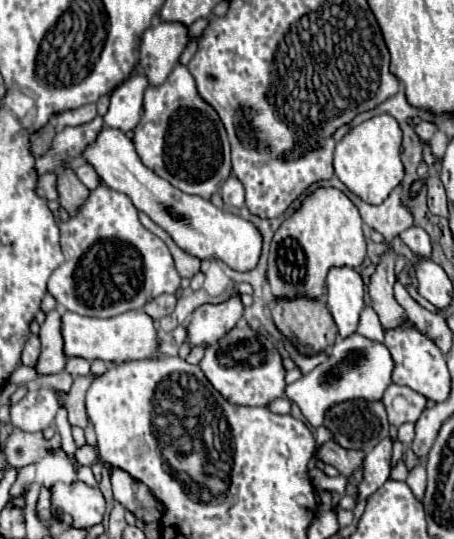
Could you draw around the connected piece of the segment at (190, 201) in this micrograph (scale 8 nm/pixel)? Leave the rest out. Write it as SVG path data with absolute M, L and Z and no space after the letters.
M102 127L96 139L88 143L86 149L80 153L80 159L94 167L104 187L128 195L134 207L138 211L144 211L156 225L160 225L188 255L198 257L200 261L220 259L230 269L240 273L252 271L258 265L262 253L262 233L254 223L242 219L240 215L218 209L202 197L186 195L162 177L154 175L154 171L150 171L140 161L136 149L132 147L132 141L122 131Z

